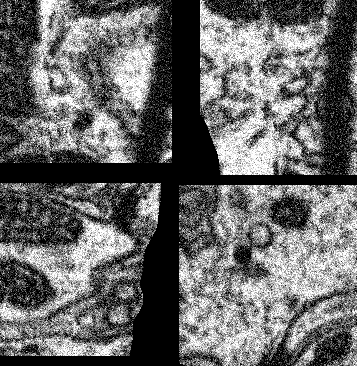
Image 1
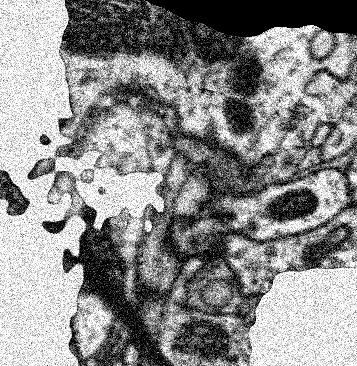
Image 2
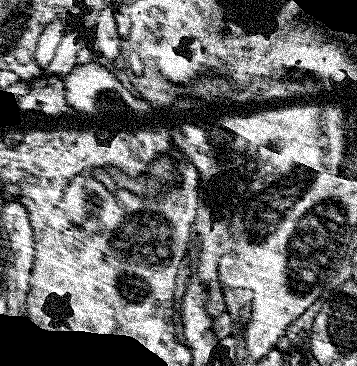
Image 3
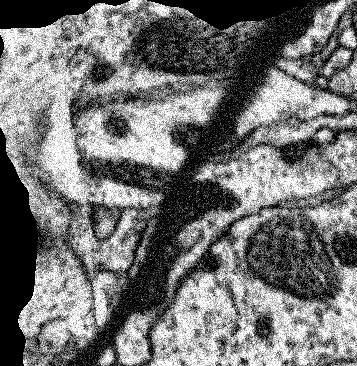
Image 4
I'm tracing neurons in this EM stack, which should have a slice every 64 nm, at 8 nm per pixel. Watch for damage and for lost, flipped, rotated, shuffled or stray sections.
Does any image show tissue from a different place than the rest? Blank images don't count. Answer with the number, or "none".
none

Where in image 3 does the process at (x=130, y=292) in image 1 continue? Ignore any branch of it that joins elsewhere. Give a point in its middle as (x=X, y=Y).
(x=222, y=327)

